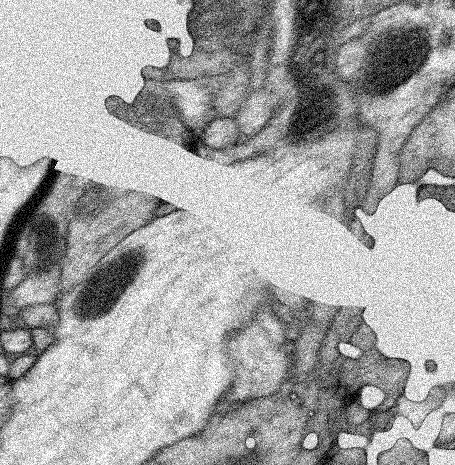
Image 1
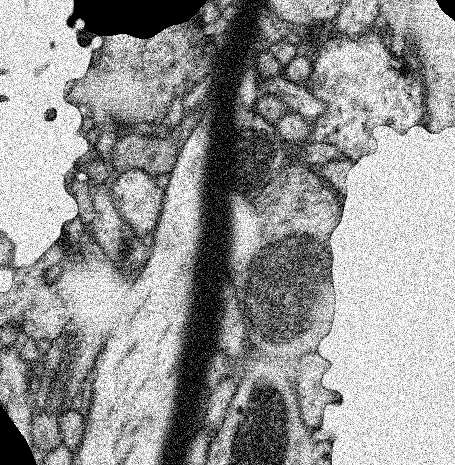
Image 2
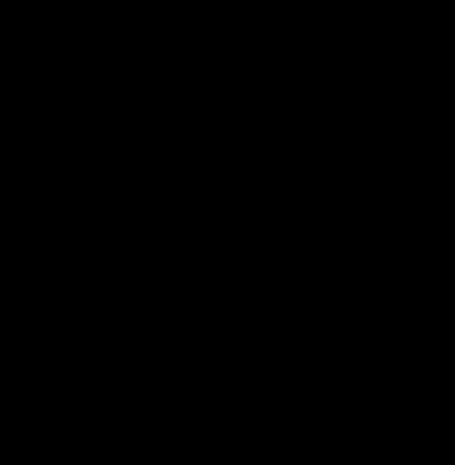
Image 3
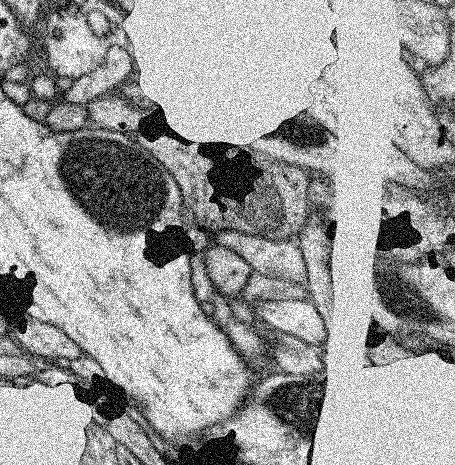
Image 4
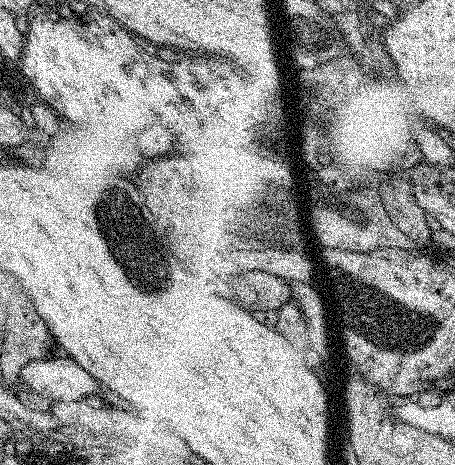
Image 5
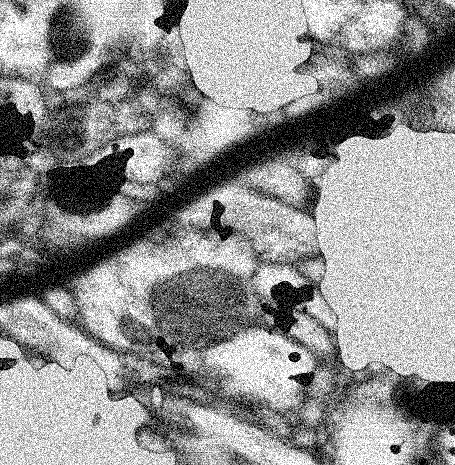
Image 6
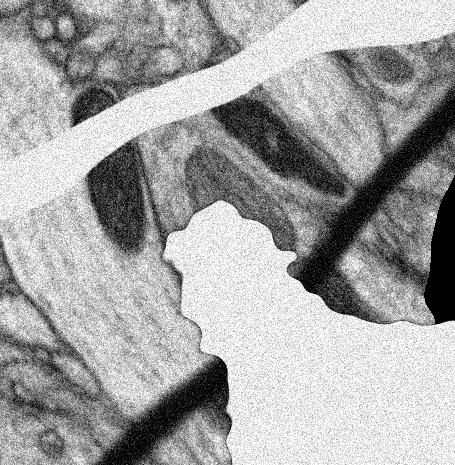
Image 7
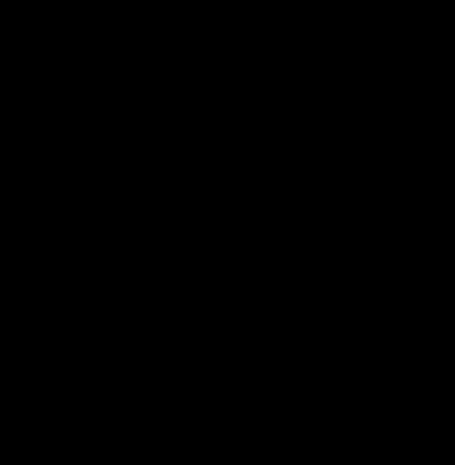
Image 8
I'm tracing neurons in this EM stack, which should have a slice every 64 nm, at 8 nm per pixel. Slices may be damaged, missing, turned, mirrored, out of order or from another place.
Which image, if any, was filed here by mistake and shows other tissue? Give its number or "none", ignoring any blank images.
6

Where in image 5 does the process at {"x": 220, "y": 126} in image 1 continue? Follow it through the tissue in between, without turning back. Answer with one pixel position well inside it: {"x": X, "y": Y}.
{"x": 263, "y": 289}

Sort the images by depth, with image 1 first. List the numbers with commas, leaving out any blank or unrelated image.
1, 4, 7, 2, 5

